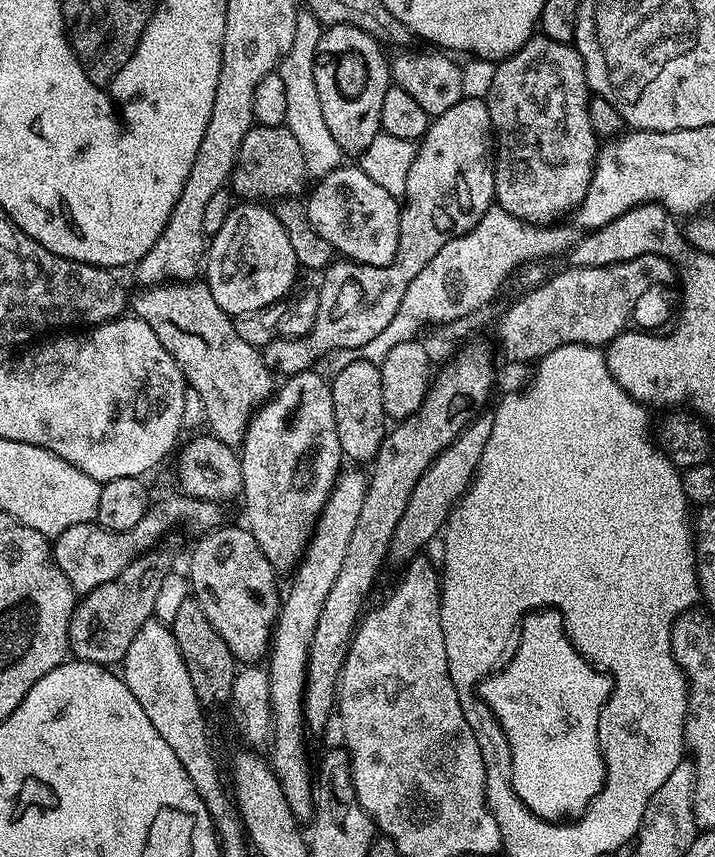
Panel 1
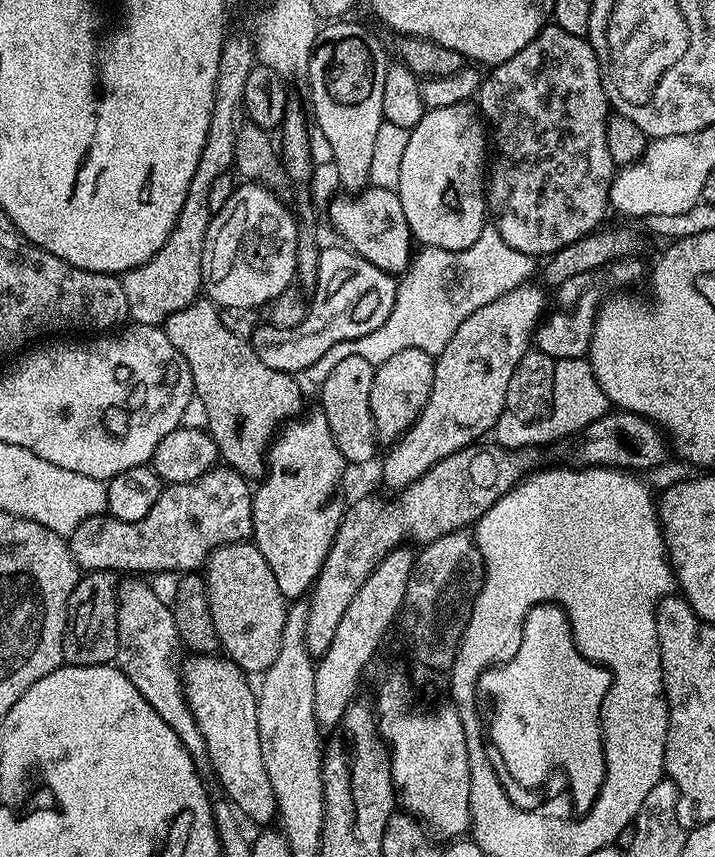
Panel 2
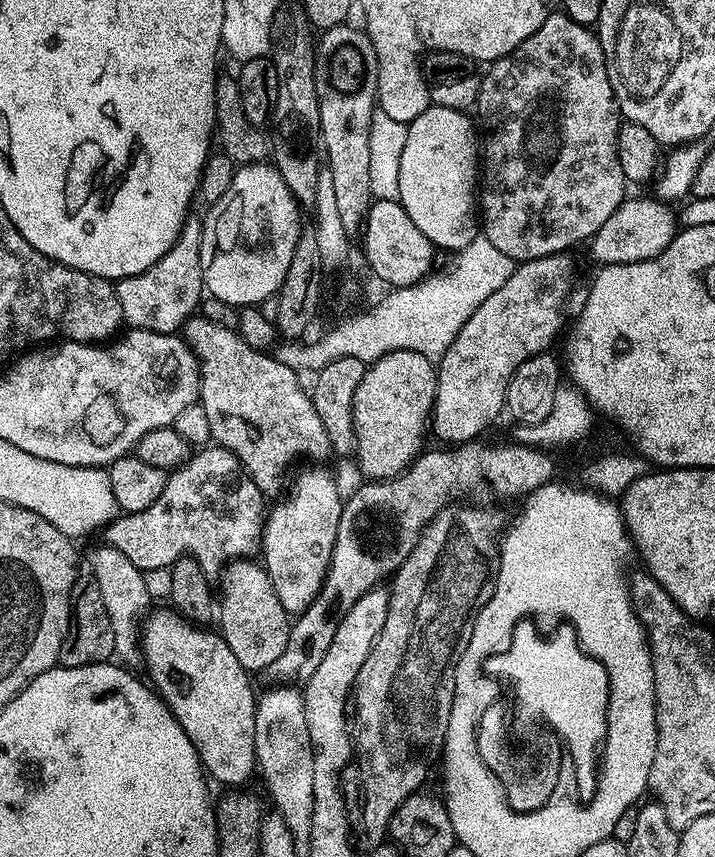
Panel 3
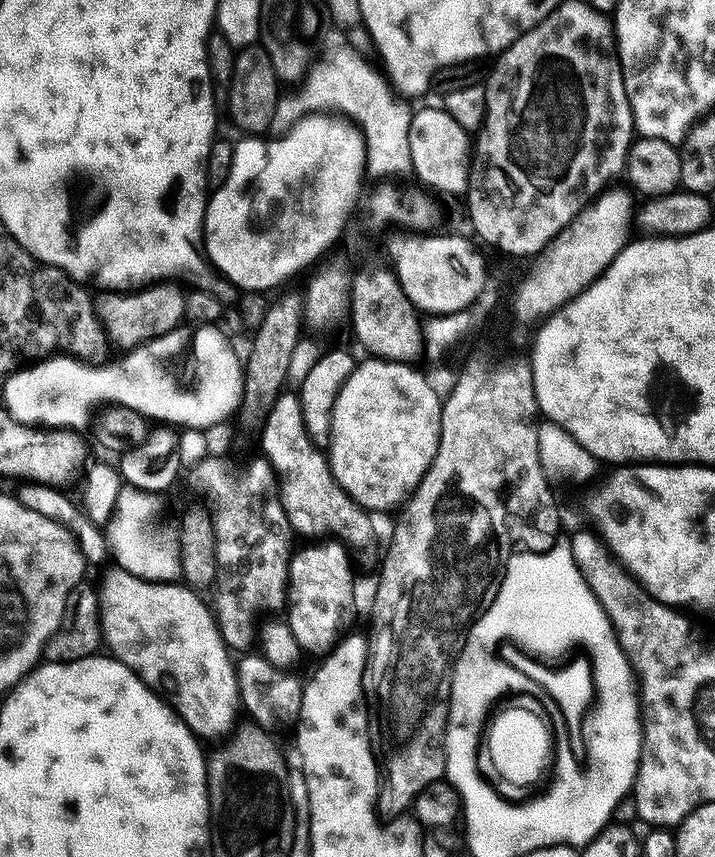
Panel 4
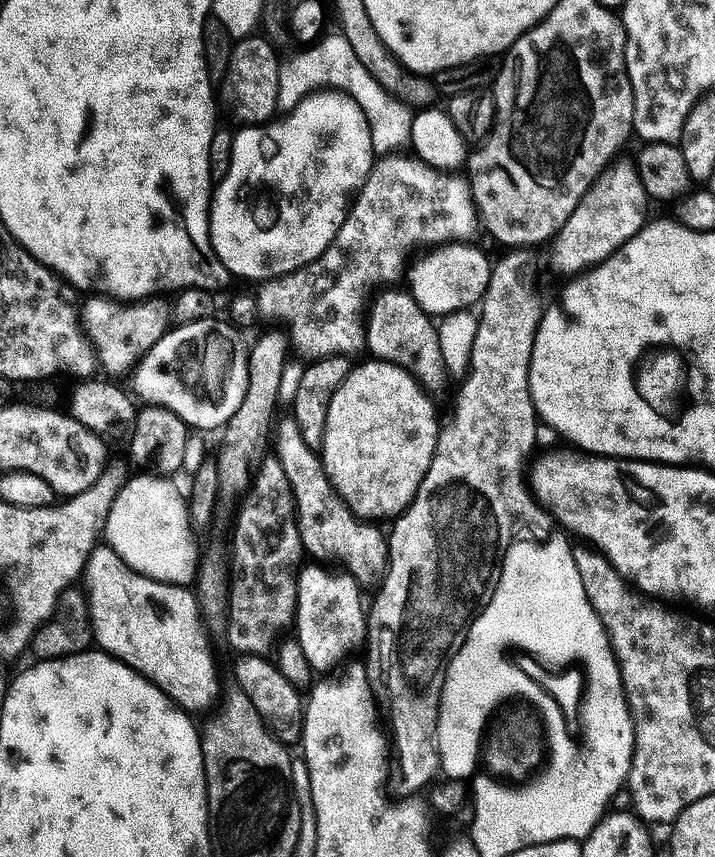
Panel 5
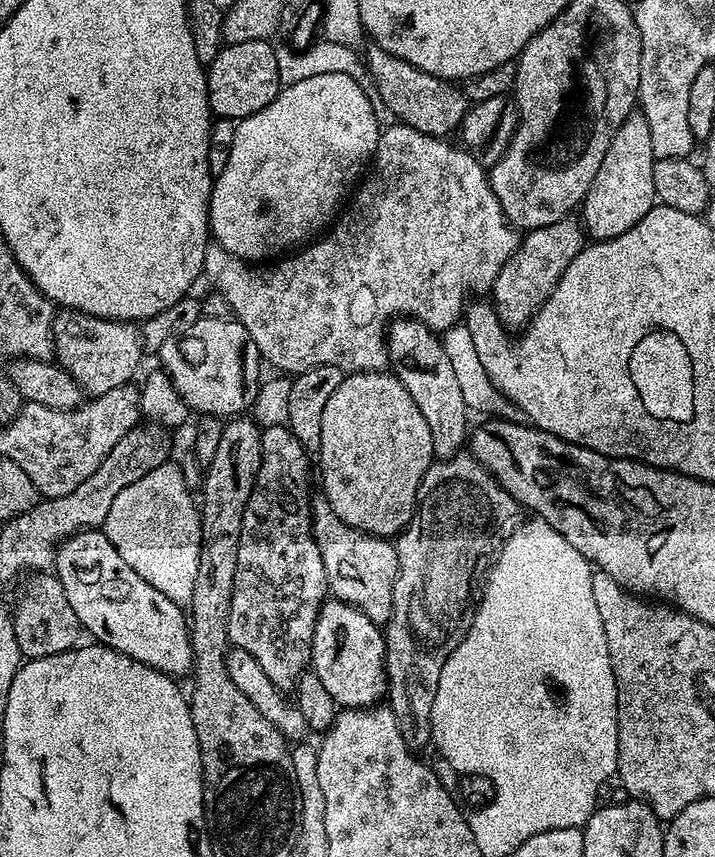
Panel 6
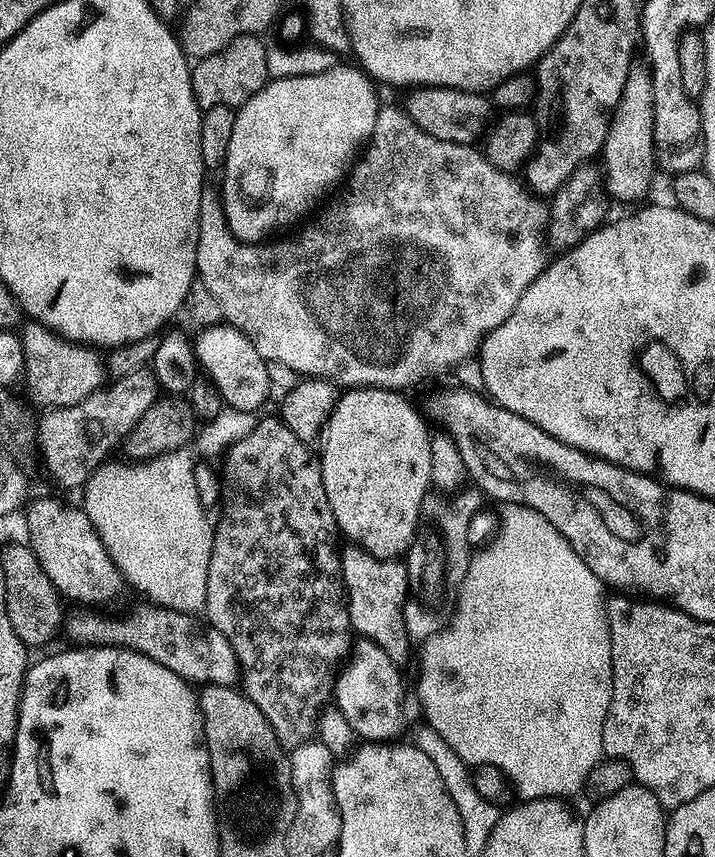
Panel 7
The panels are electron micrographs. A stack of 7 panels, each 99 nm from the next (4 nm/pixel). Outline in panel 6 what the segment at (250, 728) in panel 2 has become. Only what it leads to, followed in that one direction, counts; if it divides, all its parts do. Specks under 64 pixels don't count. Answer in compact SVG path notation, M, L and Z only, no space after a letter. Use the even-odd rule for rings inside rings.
M85 530L69 536L56 550L54 575L62 582L62 590L66 590L66 598L74 614L78 614L78 622L85 633L88 632L93 641L99 642L105 648L126 654L146 666L159 672L165 672L173 678L187 677L193 671L192 638L190 635L190 620L185 609L175 604L162 590L154 590L146 578L138 578L130 566L114 550L114 542L102 530Z

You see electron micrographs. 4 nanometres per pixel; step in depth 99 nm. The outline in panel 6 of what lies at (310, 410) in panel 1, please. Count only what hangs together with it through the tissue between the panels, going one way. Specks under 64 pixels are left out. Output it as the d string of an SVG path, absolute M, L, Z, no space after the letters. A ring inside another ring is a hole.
M335 598L325 599L320 605L320 616L314 626L312 635L311 671L322 678L322 686L326 686L330 698L334 698L341 709L371 708L385 699L388 682L384 674L384 634L381 625L370 622L362 610L350 606Z

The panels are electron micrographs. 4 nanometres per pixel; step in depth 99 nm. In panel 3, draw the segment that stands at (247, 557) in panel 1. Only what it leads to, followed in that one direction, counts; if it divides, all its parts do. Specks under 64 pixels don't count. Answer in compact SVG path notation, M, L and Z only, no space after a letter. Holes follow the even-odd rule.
M241 558L227 565L222 574L224 596L220 600L220 615L218 617L218 631L224 637L226 646L234 653L234 658L249 674L260 674L270 662L274 662L286 650L286 642L290 631L290 614L278 602L278 594L274 594L272 579L268 576L268 569L248 558Z

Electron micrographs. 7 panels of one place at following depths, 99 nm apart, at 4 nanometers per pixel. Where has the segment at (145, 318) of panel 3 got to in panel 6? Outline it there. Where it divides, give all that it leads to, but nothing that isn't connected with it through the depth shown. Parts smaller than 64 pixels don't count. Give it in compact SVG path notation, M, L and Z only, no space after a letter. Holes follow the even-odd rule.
M75 308L57 311L52 318L52 346L55 359L76 380L78 386L89 397L106 394L106 390L114 390L114 386L122 386L133 379L132 375L140 368L140 352L142 341L140 329L135 323L123 320L107 320L78 312Z

